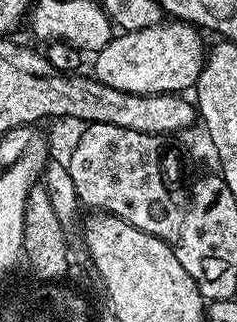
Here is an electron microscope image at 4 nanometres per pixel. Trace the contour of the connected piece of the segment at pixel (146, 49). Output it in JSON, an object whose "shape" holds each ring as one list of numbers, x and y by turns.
{"shape":[[174,19,116,34,94,56,93,75,106,86,131,94,190,92,199,81,206,61,207,43,201,36,196,26]]}

